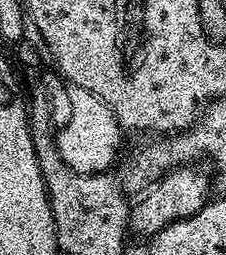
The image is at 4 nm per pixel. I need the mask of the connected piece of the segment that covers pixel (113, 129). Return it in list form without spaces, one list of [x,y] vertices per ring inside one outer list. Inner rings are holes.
[[[66,84],[66,96],[70,104],[70,120],[55,133],[55,143],[61,158],[73,172],[79,174],[95,175],[108,172],[117,157],[123,137],[123,130],[116,120],[116,115],[100,98],[80,86]]]

